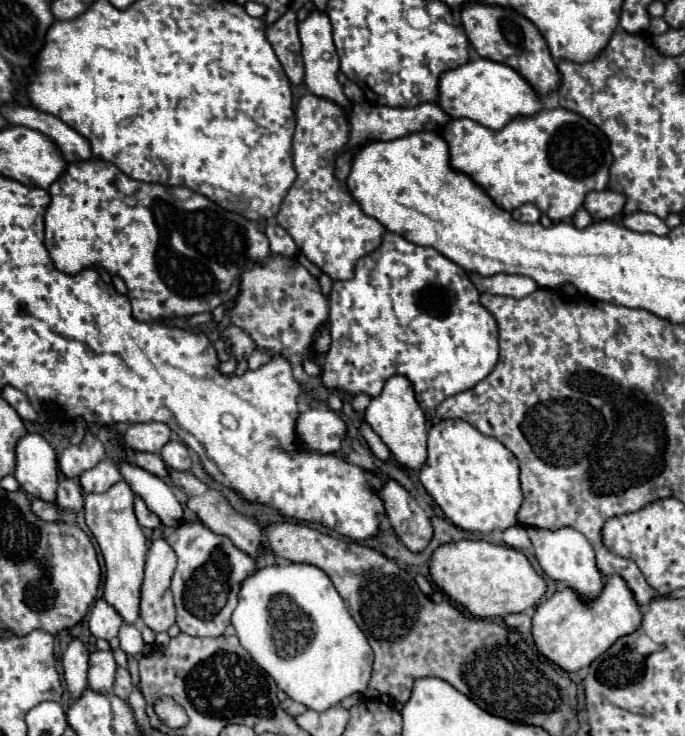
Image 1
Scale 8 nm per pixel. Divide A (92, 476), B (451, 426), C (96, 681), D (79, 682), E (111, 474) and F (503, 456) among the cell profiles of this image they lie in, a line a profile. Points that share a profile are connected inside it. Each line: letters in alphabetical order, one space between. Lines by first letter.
A E
B F
C
D

